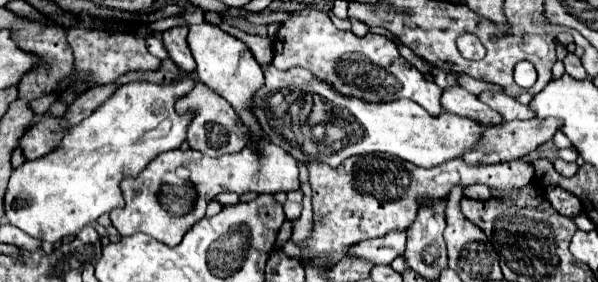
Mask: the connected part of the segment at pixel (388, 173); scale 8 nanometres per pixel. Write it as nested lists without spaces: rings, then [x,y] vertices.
[[[388,154],[352,156],[338,168],[310,162],[308,172],[312,186],[314,232],[300,244],[302,260],[330,254],[330,264],[336,264],[350,244],[380,238],[394,230],[406,230],[416,218],[420,200],[446,198],[452,186],[486,184],[508,192],[530,184],[534,178],[532,164],[524,160],[512,160],[496,166],[466,166],[462,158],[456,158],[452,162],[444,162],[444,166],[438,166],[436,170],[420,170],[420,166],[412,166],[410,162]]]

